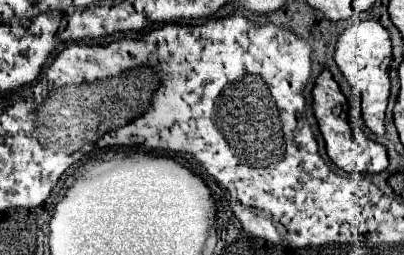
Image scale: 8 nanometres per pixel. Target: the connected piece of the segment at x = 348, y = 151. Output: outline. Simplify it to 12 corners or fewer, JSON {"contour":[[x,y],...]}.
{"contour":[[324,70],[312,90],[330,160],[344,172],[384,172],[382,144],[356,138],[348,102]]}

